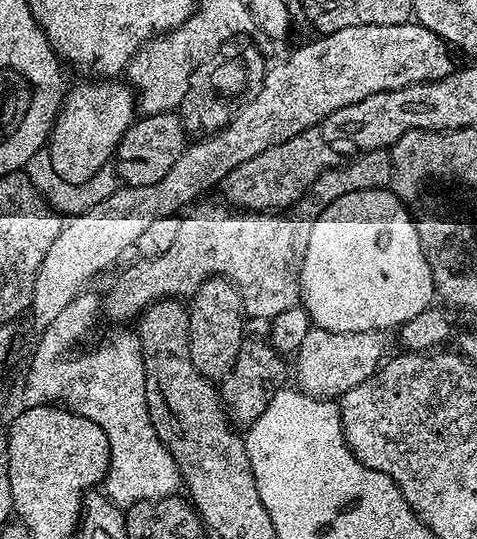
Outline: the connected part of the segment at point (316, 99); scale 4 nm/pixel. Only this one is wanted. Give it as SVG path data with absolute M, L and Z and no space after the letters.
M419 23L406 25L355 25L345 29L335 29L332 33L326 33L315 38L317 41L308 41L300 45L285 61L280 61L276 66L269 68L264 75L264 82L260 89L249 101L243 102L236 110L236 115L231 123L217 133L209 133L201 136L193 143L185 144L182 155L174 159L174 167L158 179L158 183L149 185L124 185L118 187L108 197L103 197L95 205L69 216L61 224L58 239L54 239L50 251L46 251L46 259L36 276L30 314L32 321L39 327L53 325L70 307L75 297L85 292L87 283L91 277L99 275L103 269L108 269L127 249L131 250L137 243L142 231L154 223L154 219L162 219L179 214L183 205L191 206L199 202L207 189L212 189L221 184L238 163L246 163L246 159L254 159L254 155L262 155L270 147L278 143L286 143L286 139L294 139L306 127L314 127L326 115L338 111L342 107L350 107L350 103L358 103L358 99L366 99L366 95L378 95L378 91L394 91L407 85L413 85L419 81L437 81L454 72L452 57L448 54L450 45L439 34L427 29Z

